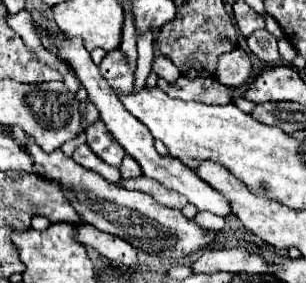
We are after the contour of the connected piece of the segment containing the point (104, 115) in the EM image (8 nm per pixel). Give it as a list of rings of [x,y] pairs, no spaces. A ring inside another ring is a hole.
[[[61,35],[61,39],[55,39],[55,45],[59,45],[61,57],[75,69],[79,81],[83,83],[83,87],[85,87],[87,93],[89,93],[89,101],[99,109],[101,121],[107,125],[107,129],[109,129],[111,135],[117,139],[117,143],[123,145],[123,149],[141,165],[143,175],[147,175],[147,177],[159,181],[159,183],[161,183],[163,187],[167,187],[167,189],[173,189],[173,191],[181,193],[181,195],[185,195],[185,197],[189,199],[189,203],[193,203],[199,211],[211,211],[211,213],[215,213],[215,215],[219,215],[219,217],[227,217],[227,215],[233,213],[233,211],[231,211],[231,203],[229,203],[221,193],[217,193],[211,185],[203,183],[203,181],[195,175],[195,171],[191,171],[187,165],[183,165],[179,159],[175,159],[175,157],[171,157],[171,155],[165,155],[165,157],[163,157],[163,155],[159,155],[159,153],[155,151],[155,147],[153,147],[153,135],[149,133],[149,129],[147,129],[139,119],[135,119],[135,117],[123,107],[123,103],[121,103],[119,97],[115,95],[115,91],[113,91],[113,89],[107,85],[107,81],[101,77],[99,67],[91,61],[89,53],[83,49],[83,43],[79,43],[79,41],[69,41],[67,37]]]

